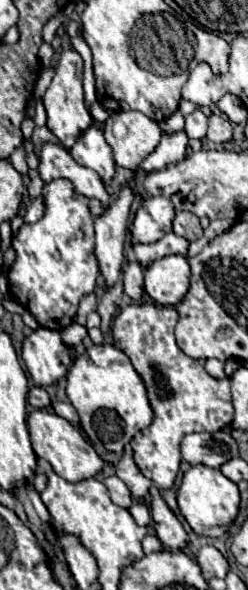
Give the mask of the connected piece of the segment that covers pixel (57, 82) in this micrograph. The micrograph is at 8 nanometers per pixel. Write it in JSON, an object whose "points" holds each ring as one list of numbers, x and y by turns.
{"points":[[68,49,68,51,62,51,60,57,58,57,58,63,54,67,54,77,52,77,52,83,48,85,44,97,42,97,42,103,46,107,46,113,48,113,48,129,60,139,60,143,70,149,72,143,82,135,84,129,90,127,92,123,92,117,86,109,86,103,84,103,84,89,82,89,82,57,74,51,74,49]]}

